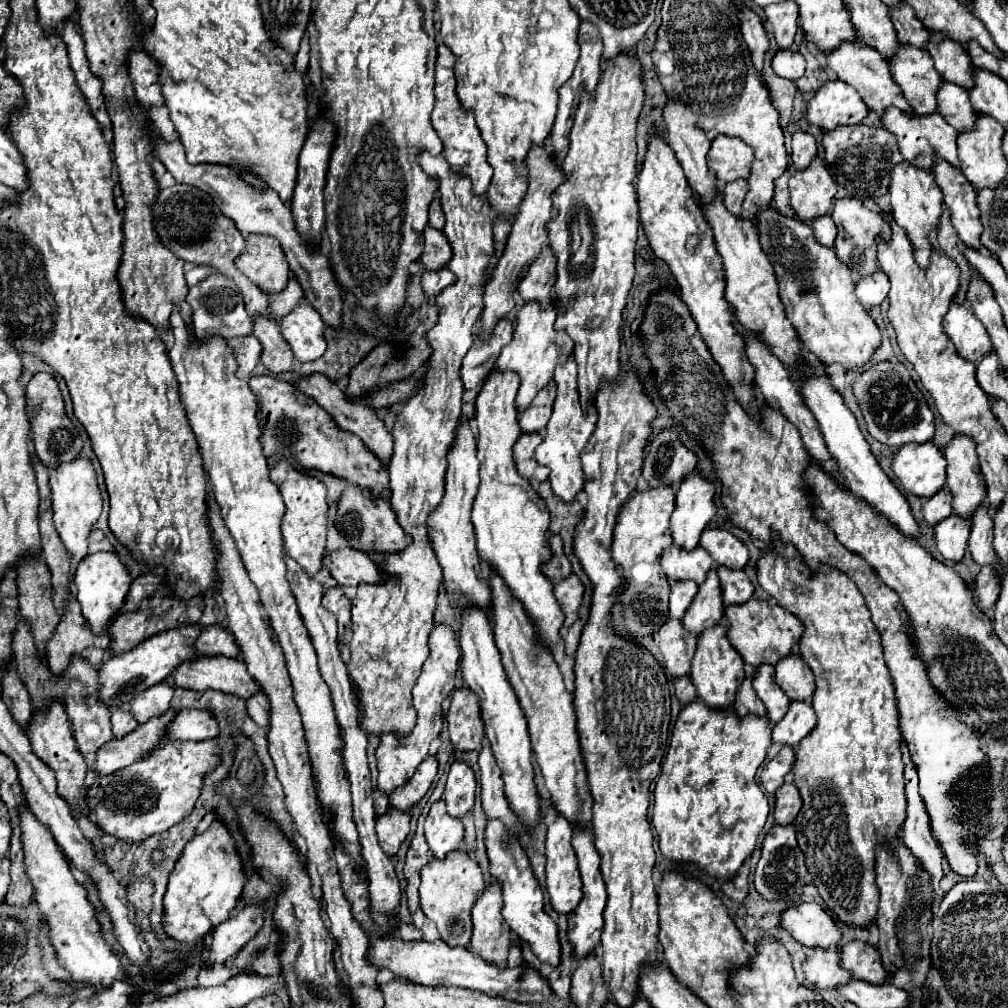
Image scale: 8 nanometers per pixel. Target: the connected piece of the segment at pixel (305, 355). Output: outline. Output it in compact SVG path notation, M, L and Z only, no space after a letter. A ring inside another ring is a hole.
M299 304L279 326L299 362L311 362L323 356L327 348L325 322L313 306Z

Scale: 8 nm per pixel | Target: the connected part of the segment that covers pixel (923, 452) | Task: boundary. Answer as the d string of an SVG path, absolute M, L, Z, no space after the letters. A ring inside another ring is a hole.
M905 444L893 454L893 472L901 486L915 496L931 498L945 486L945 458L943 452L933 444Z

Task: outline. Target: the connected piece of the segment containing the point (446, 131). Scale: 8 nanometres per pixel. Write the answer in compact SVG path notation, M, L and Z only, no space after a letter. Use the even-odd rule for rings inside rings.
M439 46L437 52L439 52L439 56L437 56L437 66L435 66L435 110L431 114L431 122L433 122L437 136L443 142L443 154L445 154L447 162L453 166L455 172L469 176L473 180L473 192L477 196L481 196L487 192L487 186L493 176L493 168L487 162L487 148L485 148L485 142L481 140L479 130L475 126L473 112L465 110L457 98L453 52L447 46Z

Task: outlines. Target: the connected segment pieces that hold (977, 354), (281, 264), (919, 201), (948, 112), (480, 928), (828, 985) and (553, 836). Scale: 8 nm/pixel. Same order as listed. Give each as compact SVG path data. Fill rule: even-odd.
M957 302L951 304L949 312L945 314L943 326L945 326L945 334L955 344L957 354L965 360L979 362L993 348L985 326L963 304Z
M249 234L235 264L265 292L279 292L287 286L289 266L277 238Z
M901 162L893 168L891 172L891 188L889 188L891 204L893 204L893 218L895 222L907 232L915 260L921 266L921 270L929 268L931 262L931 250L933 242L929 240L929 234L939 228L939 218L941 218L941 206L943 206L943 194L931 176L931 172L925 172L921 168L913 168L909 162Z
M943 82L943 86L939 88L939 94L937 94L937 102L939 102L939 114L955 130L963 132L963 130L971 130L975 126L979 112L973 108L973 104L969 102L969 96L965 94L965 90L961 86Z
M495 882L487 886L473 906L473 952L483 960L507 966L507 952L511 946L511 930L509 924L501 916L503 896L501 886Z
M813 950L805 960L805 976L819 990L833 990L839 984L847 984L851 974L839 966L837 950Z
M557 814L547 830L547 890L551 906L561 914L569 914L583 894L571 834L569 820Z

